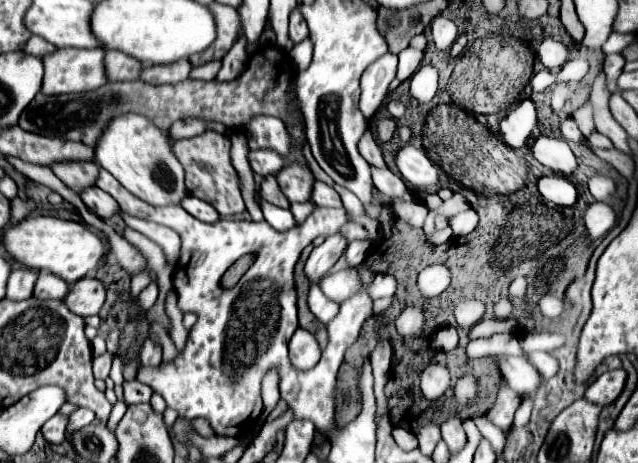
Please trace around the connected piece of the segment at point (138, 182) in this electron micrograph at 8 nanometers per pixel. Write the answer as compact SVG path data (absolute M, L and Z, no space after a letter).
M123 114L109 122L109 128L101 134L95 146L95 160L99 166L107 168L129 192L135 192L141 200L153 206L179 204L187 196L185 172L181 162L171 152L169 136L153 126L145 116Z

